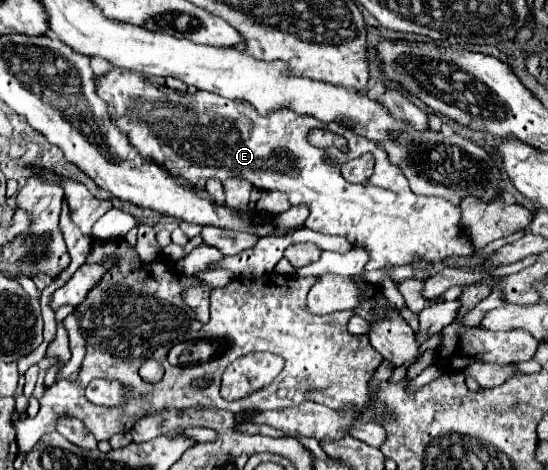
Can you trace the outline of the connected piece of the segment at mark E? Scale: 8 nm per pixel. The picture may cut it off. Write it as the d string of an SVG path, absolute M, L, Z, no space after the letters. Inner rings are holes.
M124 69L110 71L108 75L96 79L96 91L104 101L108 103L108 109L112 113L114 125L120 127L130 143L140 151L142 157L154 159L156 163L164 165L172 175L184 177L190 183L198 183L200 179L216 177L220 181L228 177L244 177L252 185L260 187L262 191L282 191L290 197L292 205L308 203L310 205L310 217L306 219L306 227L312 231L320 231L324 235L340 235L348 239L354 247L360 247L368 251L368 263L366 271L382 269L384 265L410 265L414 261L426 261L426 263L444 263L450 257L472 257L476 253L474 245L470 245L466 237L466 229L460 225L460 207L452 201L438 199L438 197L418 197L410 191L406 177L398 167L394 167L388 157L384 155L380 147L376 147L372 141L354 135L350 129L346 129L340 123L322 123L314 117L302 117L288 109L272 111L268 117L260 117L252 105L246 101L232 101L224 99L216 93L198 91L194 95L168 89L166 85L156 85L140 77L138 73L128 73ZM312 129L326 129L336 135L342 135L348 141L348 149L316 149L308 141L308 133ZM362 153L374 155L374 173L370 177L370 183L348 183L338 169L338 163L344 161L344 157L354 159ZM330 155L334 159L334 165L326 165L324 157Z

